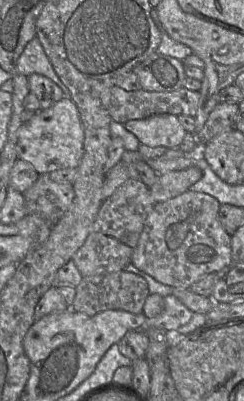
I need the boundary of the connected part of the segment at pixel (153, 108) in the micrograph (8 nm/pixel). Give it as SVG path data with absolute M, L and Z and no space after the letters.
M112 86L100 95L102 106L112 120L125 124L127 121L142 119L159 113L194 117L197 113L200 92L181 87L175 91L147 91L138 89L126 91Z

